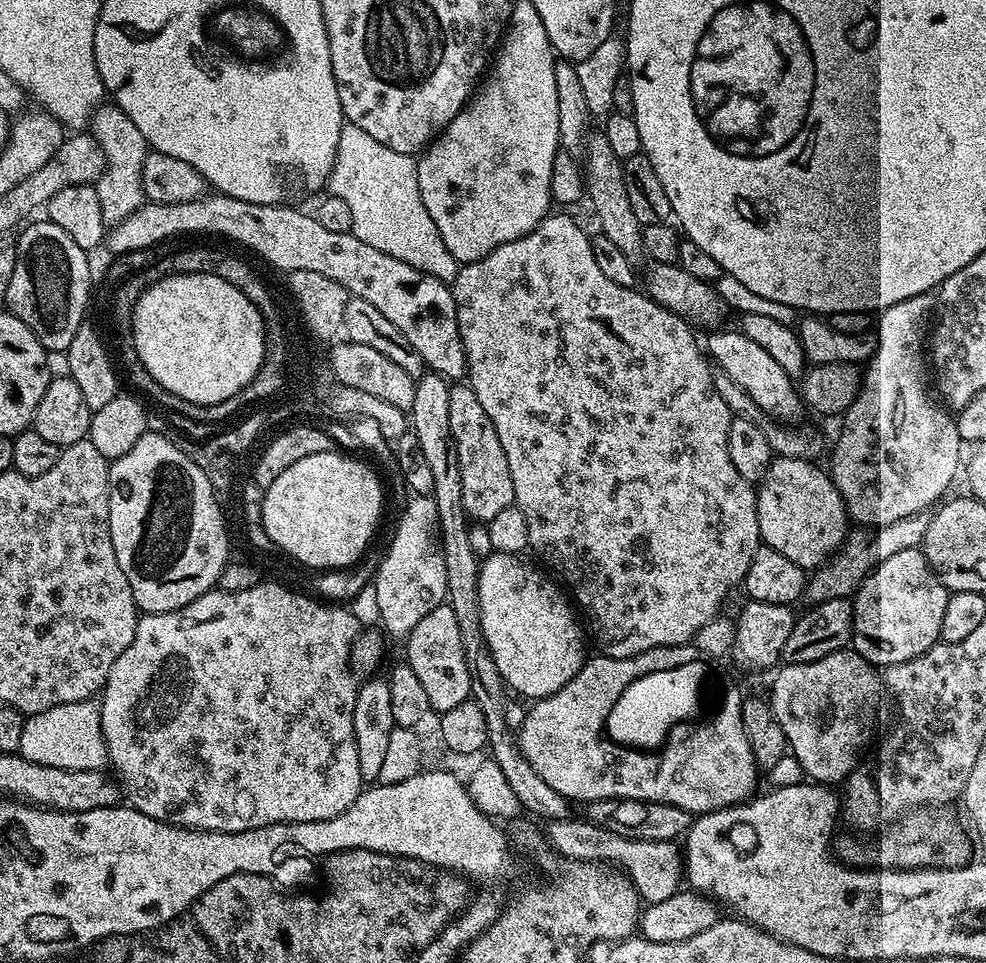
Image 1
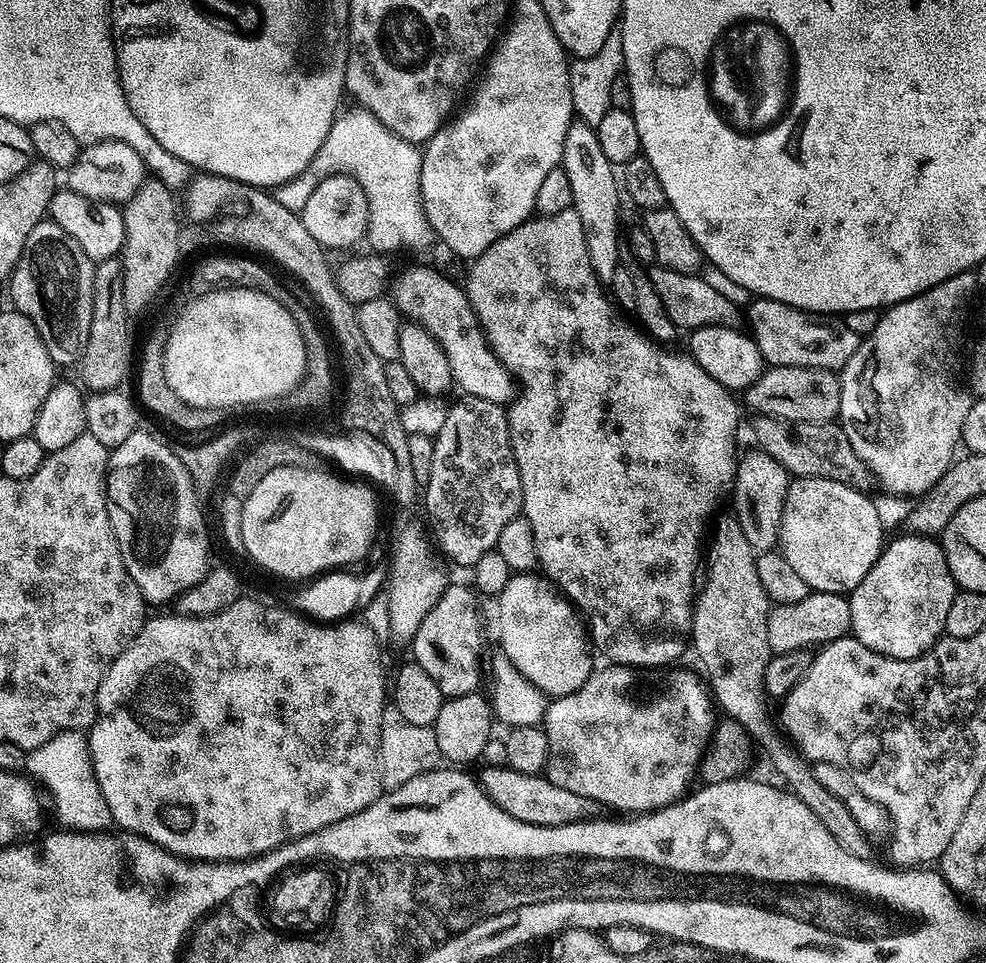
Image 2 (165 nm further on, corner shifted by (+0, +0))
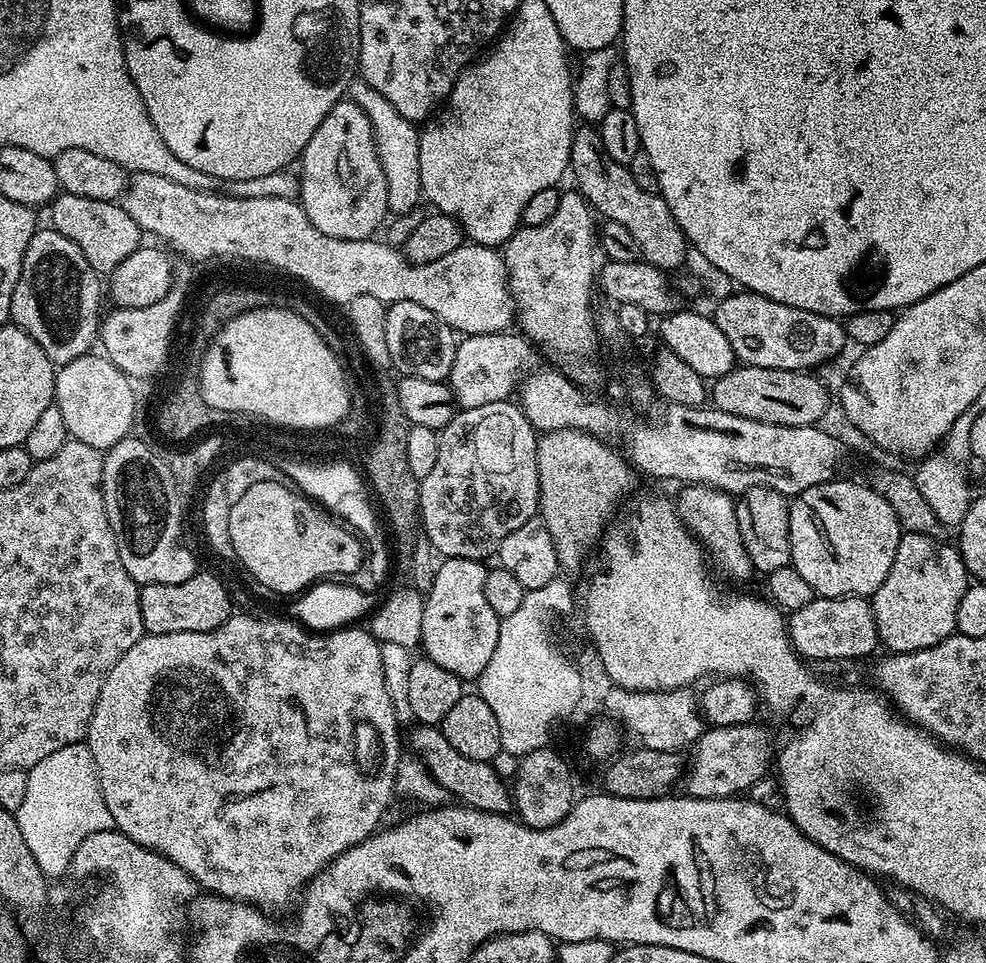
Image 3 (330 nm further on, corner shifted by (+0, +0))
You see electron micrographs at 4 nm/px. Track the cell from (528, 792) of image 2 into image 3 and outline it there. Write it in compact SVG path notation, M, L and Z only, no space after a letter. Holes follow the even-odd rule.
M417 723L415 727L411 729L412 733L407 733L406 740L412 743L411 755L415 759L421 760L426 766L428 773L434 777L434 779L440 783L441 788L449 797L455 798L461 805L469 808L477 808L483 812L494 812L497 814L508 814L513 811L514 808L514 796L506 785L505 777L500 776L495 771L493 765L489 762L478 762L474 758L465 758L462 754L458 754L458 750L454 750L454 746L450 746L450 742L446 742L446 738L440 732L439 727L430 724Z

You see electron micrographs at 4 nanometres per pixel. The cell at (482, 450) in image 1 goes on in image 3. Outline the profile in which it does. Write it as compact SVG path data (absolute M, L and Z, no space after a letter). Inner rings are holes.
M506 399L490 402L486 406L460 408L456 415L452 417L452 421L446 427L439 429L438 435L440 438L438 442L438 459L435 460L430 474L426 474L426 478L419 481L418 516L422 524L424 520L425 533L423 532L423 535L441 557L453 556L454 558L470 558L481 562L487 561L487 556L495 557L497 555L502 538L506 538L506 534L511 534L512 531L518 530L518 526L522 526L522 522L530 522L537 515L540 506L540 483L538 482L538 462L536 461L538 433L533 428L532 423L526 418L526 414L519 403Z

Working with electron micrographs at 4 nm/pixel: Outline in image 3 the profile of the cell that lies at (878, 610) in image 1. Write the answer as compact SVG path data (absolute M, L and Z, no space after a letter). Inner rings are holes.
M904 532L886 582L871 596L880 642L889 653L926 650L956 632L958 602L970 583L959 551L933 536Z

